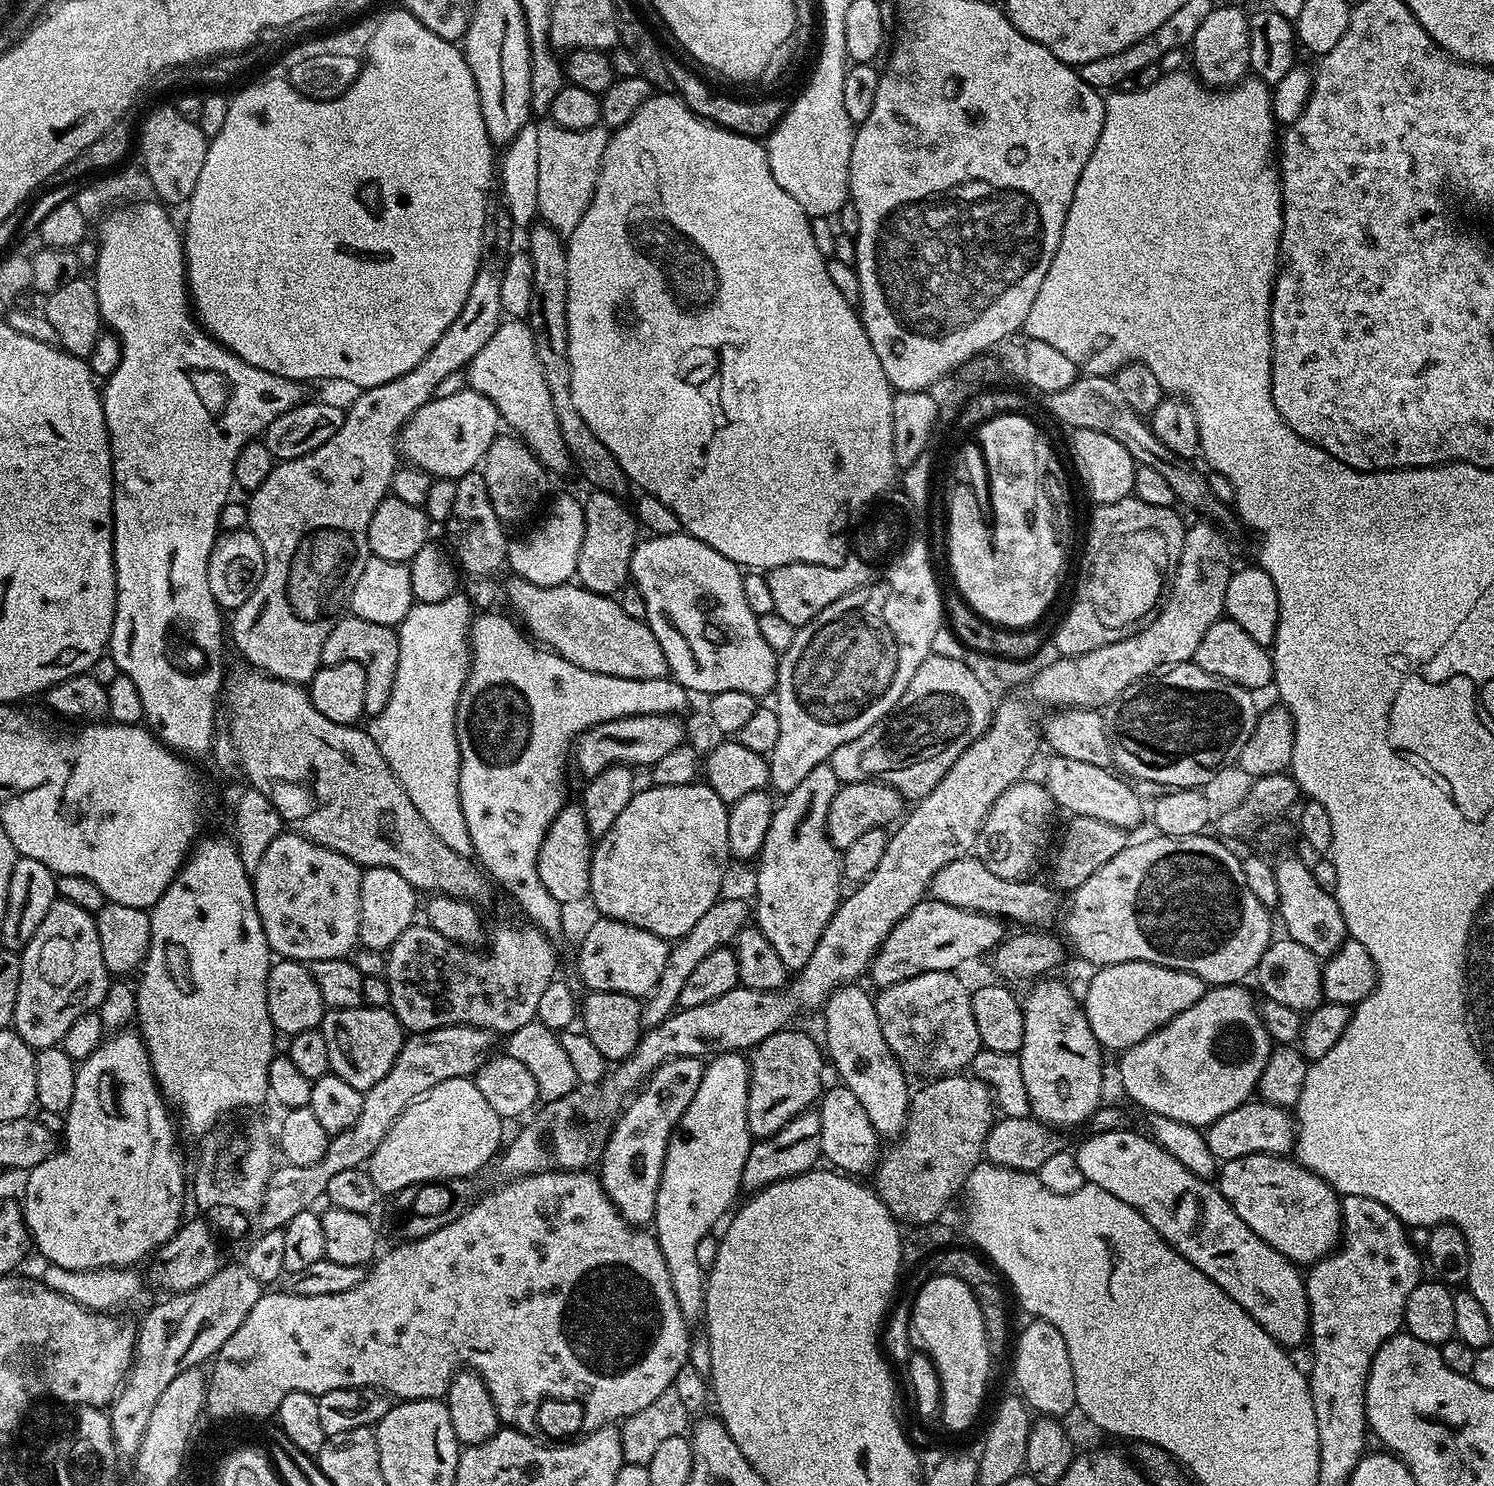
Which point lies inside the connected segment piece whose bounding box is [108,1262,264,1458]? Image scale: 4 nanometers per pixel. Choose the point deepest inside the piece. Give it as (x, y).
(189, 1327)

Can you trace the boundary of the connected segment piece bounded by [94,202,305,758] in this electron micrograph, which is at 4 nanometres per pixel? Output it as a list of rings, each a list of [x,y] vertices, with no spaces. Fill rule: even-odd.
[[[124,202],[119,206],[113,207],[111,210],[105,211],[99,217],[100,238],[97,243],[97,262],[94,269],[94,287],[96,297],[98,298],[98,306],[100,307],[100,319],[105,325],[108,324],[116,331],[116,336],[120,339],[120,361],[116,364],[116,369],[108,376],[108,381],[102,384],[102,399],[104,401],[104,417],[106,418],[106,426],[108,427],[108,441],[112,447],[112,557],[114,558],[114,566],[116,567],[116,613],[114,614],[114,626],[112,627],[112,638],[110,641],[110,654],[114,658],[114,662],[120,668],[123,676],[130,678],[130,682],[134,682],[134,686],[138,686],[138,694],[142,697],[142,710],[144,711],[143,723],[148,731],[160,739],[167,748],[171,748],[173,752],[185,757],[192,756],[208,756],[212,751],[212,745],[216,738],[218,725],[216,725],[216,699],[222,696],[222,689],[226,684],[226,667],[224,668],[224,640],[226,644],[226,620],[222,615],[222,609],[217,604],[214,594],[210,594],[210,574],[208,573],[208,559],[216,545],[216,537],[220,527],[220,515],[222,508],[226,506],[230,497],[234,492],[234,462],[238,462],[238,454],[242,450],[242,446],[246,446],[250,441],[257,439],[267,428],[270,422],[274,422],[274,418],[278,418],[278,414],[282,414],[286,410],[290,410],[295,404],[301,403],[305,399],[301,381],[291,380],[290,378],[282,378],[278,374],[270,374],[266,370],[258,370],[258,366],[250,366],[250,362],[242,362],[242,358],[238,358],[229,348],[223,348],[213,336],[209,336],[203,327],[194,319],[193,309],[190,307],[190,297],[188,294],[188,275],[186,274],[186,266],[184,265],[184,242],[182,239],[181,229],[174,221],[168,217],[169,209],[160,202],[147,203],[129,203]]]

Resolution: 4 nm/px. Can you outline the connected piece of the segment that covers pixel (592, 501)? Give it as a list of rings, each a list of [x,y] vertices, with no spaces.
[[[595,490],[589,493],[588,500],[583,501],[586,534],[582,538],[582,550],[578,550],[575,579],[599,596],[612,596],[629,583],[632,552],[638,543],[638,521],[621,497]]]

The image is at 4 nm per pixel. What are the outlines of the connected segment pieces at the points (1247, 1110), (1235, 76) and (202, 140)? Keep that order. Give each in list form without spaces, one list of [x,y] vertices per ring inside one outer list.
[[[1249,1102],[1230,1110],[1230,1114],[1222,1114],[1222,1118],[1207,1125],[1206,1135],[1217,1161],[1225,1162],[1262,1153],[1287,1157],[1296,1143],[1296,1129],[1293,1117],[1285,1109],[1263,1102]]]
[[[1213,7],[1202,22],[1198,34],[1194,34],[1190,45],[1190,60],[1196,63],[1195,75],[1201,84],[1213,89],[1223,90],[1240,83],[1249,75],[1250,69],[1250,16],[1240,8]]]
[[[174,106],[168,108],[156,108],[144,120],[144,125],[139,125],[138,140],[140,136],[140,157],[145,174],[153,183],[155,195],[165,205],[172,204],[187,205],[189,198],[194,194],[194,186],[198,186],[198,174],[202,174],[202,162],[206,162],[206,150],[208,149],[209,137],[204,135],[199,124],[190,122],[190,118],[182,118]]]

